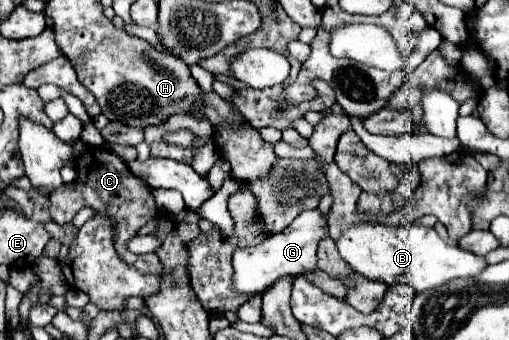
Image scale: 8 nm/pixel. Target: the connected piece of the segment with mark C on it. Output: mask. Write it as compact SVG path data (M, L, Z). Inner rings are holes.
M88 147L86 153L78 159L78 177L72 189L62 187L56 193L50 195L50 213L52 219L56 223L66 223L70 221L82 207L90 207L94 211L102 211L108 213L118 227L116 233L116 247L118 253L122 255L122 259L128 265L134 265L136 269L144 271L144 273L152 273L152 275L160 275L162 273L162 263L156 255L134 255L128 251L128 239L138 235L138 229L142 225L146 225L158 211L156 201L152 197L152 191L146 183L142 183L138 177L134 177L128 169L128 165L116 157L110 151L102 151L98 147Z

